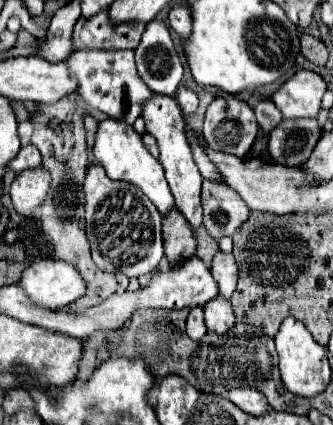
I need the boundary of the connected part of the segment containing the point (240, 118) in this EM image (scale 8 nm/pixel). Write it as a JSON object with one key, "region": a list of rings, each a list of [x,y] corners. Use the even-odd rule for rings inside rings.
{"region":[[[215,98],[203,122],[203,138],[211,152],[233,154],[243,158],[259,132],[255,114],[247,102],[231,98]]]}

